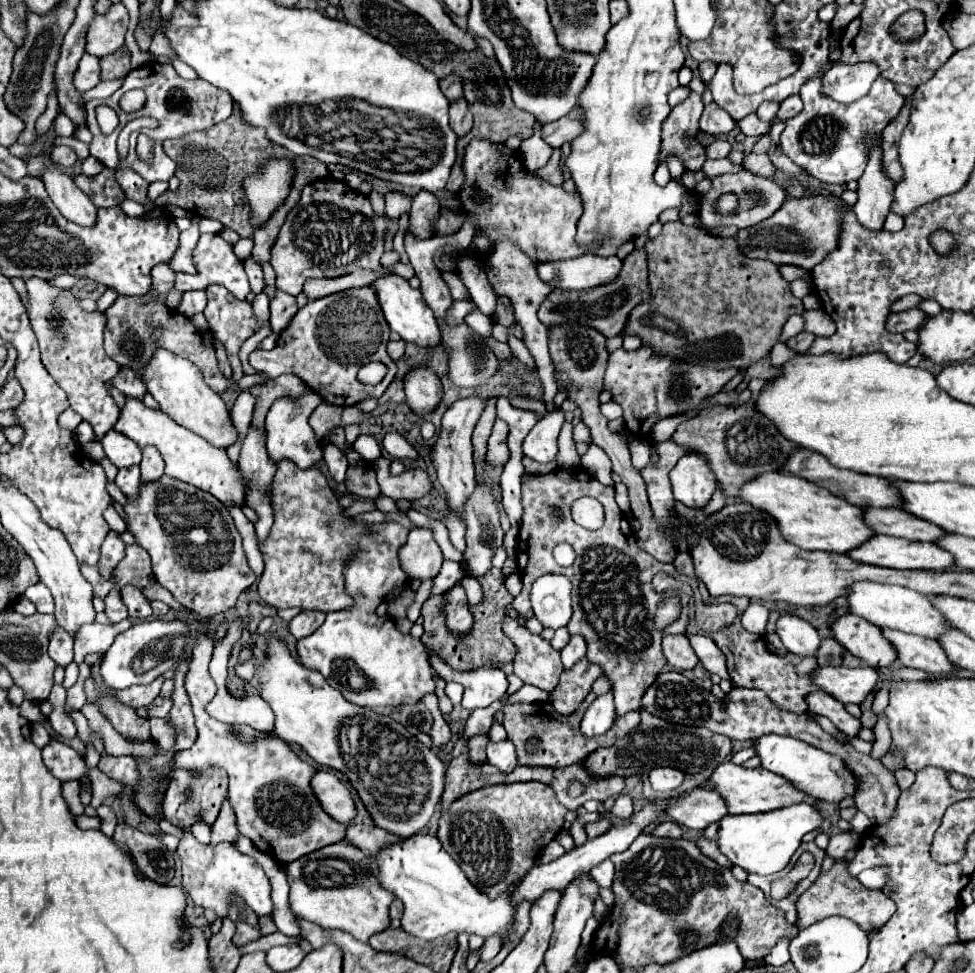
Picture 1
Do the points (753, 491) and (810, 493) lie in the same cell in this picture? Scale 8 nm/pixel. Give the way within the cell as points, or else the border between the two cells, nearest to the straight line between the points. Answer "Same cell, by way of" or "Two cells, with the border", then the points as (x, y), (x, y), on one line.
Same cell, by way of (799, 497)

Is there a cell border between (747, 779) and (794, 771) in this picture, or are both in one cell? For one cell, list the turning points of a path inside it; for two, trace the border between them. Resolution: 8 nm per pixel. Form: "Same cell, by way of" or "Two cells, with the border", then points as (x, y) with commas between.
Two cells, with the border (761, 767), (774, 772), (774, 774), (784, 776), (792, 784), (795, 784), (795, 787), (801, 788), (801, 791), (811, 794)

